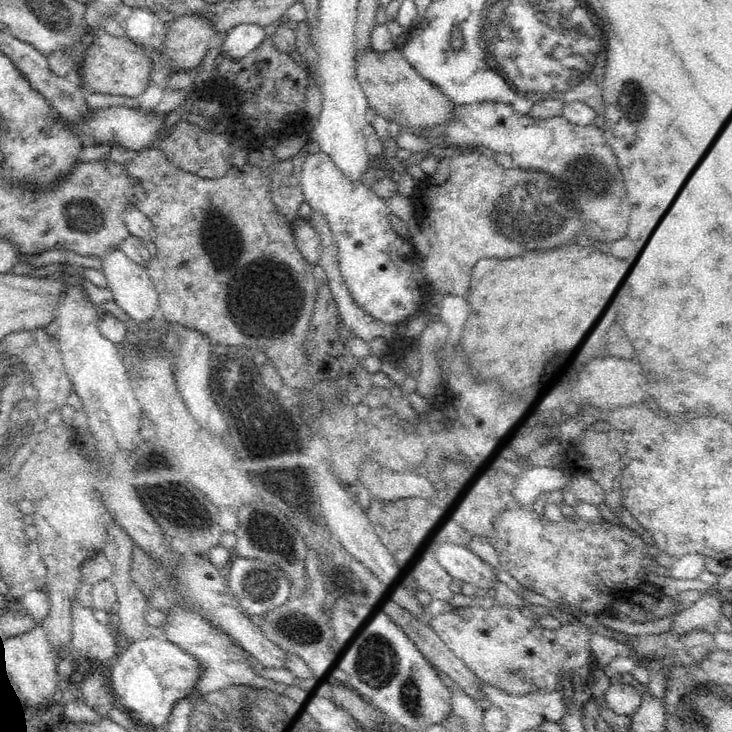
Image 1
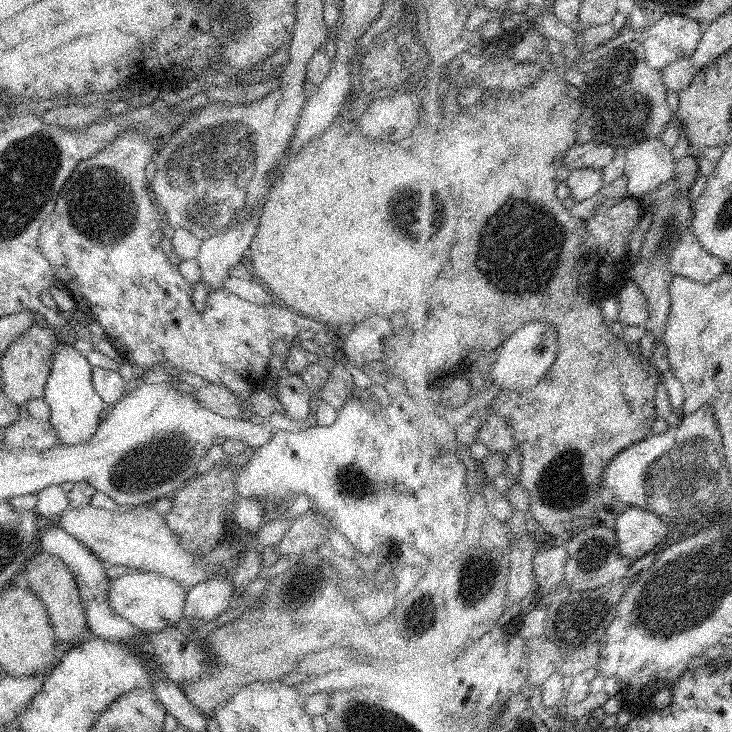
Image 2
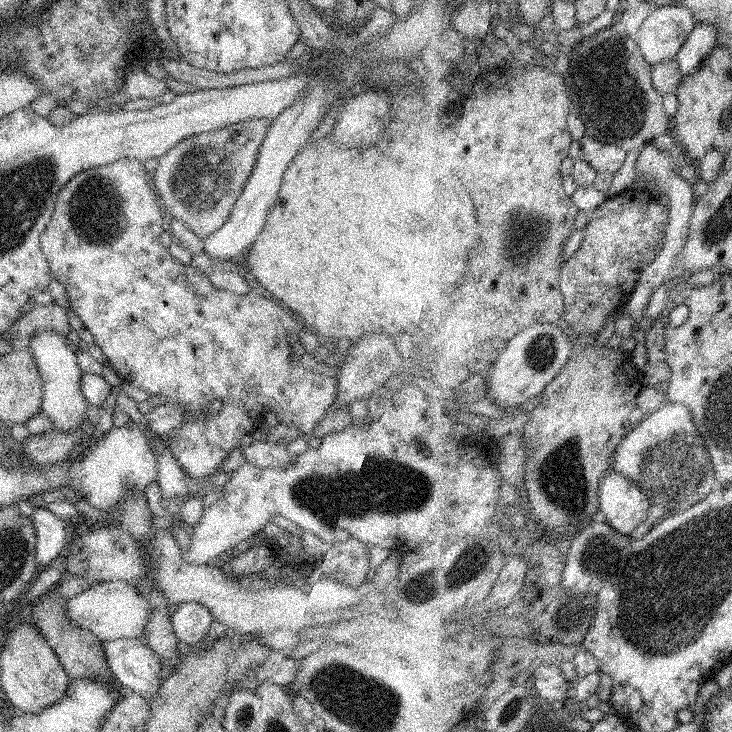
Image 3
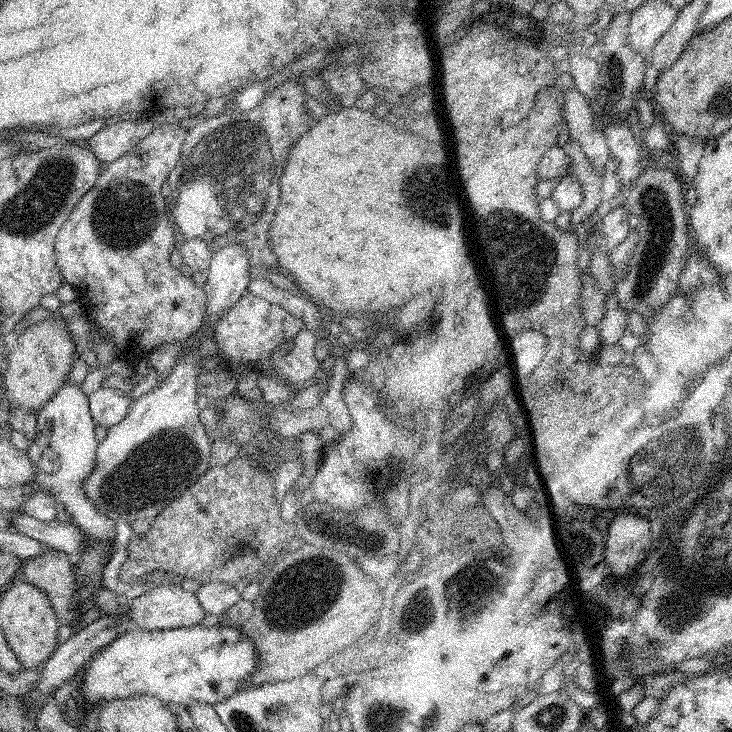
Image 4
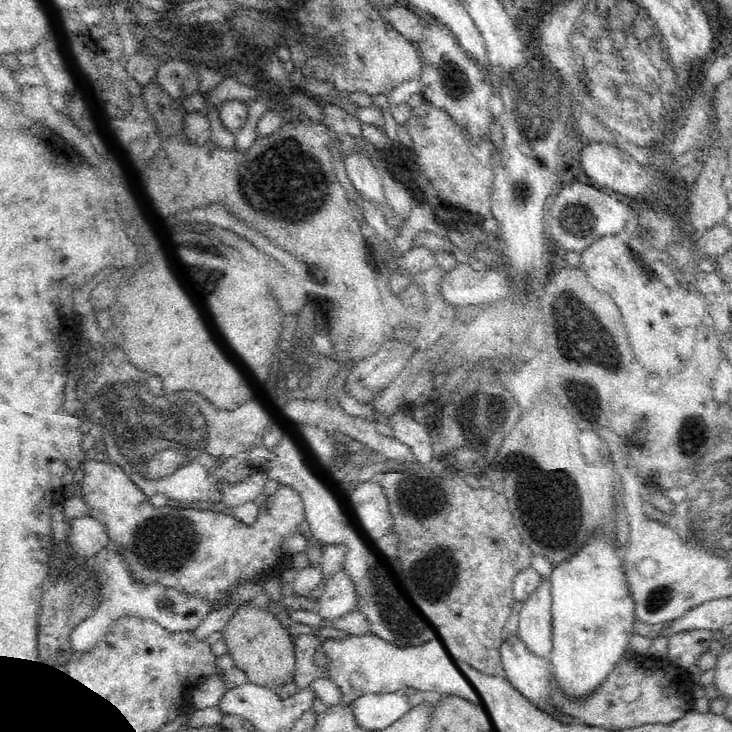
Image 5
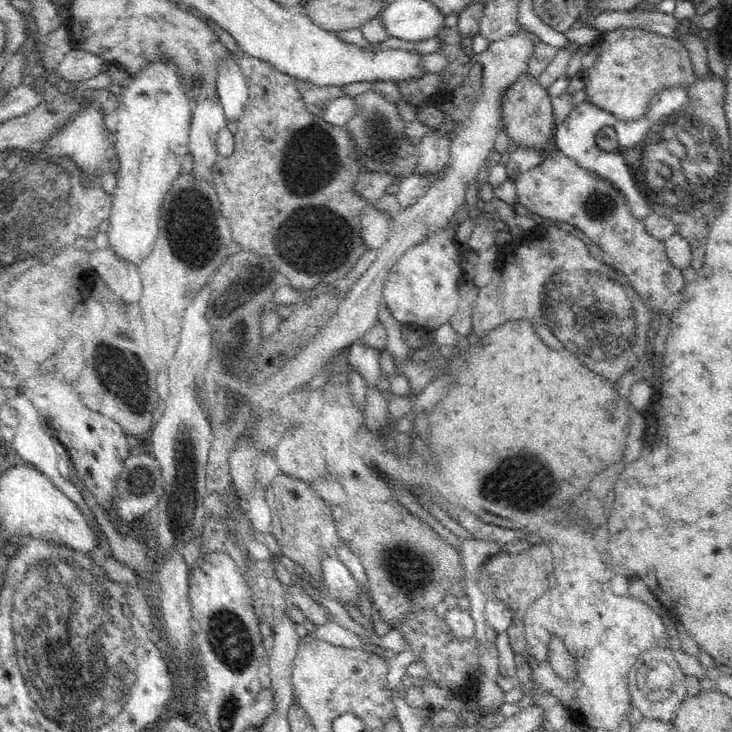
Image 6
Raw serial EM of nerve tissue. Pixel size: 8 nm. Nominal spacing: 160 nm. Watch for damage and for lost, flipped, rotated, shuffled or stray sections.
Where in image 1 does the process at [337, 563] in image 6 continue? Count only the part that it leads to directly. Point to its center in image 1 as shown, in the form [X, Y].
[460, 564]

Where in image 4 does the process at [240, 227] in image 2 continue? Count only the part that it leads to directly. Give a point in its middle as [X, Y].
[227, 278]

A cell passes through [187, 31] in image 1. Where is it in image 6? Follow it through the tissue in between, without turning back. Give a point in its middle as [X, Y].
[347, 2]

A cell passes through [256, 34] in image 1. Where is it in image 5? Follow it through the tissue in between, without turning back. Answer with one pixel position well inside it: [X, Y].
[375, 712]

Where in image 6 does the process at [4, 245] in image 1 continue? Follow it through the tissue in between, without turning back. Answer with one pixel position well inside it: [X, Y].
[78, 64]

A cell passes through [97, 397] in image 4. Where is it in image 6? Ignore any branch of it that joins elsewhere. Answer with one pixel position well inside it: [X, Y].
[434, 155]

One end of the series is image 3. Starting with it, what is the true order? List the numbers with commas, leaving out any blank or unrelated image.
3, 2, 4, 5, 6, 1

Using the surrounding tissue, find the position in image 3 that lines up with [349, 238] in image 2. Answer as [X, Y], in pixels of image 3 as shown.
[358, 241]

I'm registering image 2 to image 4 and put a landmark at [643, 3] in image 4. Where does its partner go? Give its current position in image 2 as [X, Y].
[673, 5]

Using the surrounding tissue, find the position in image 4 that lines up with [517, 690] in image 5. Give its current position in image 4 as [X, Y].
[112, 608]

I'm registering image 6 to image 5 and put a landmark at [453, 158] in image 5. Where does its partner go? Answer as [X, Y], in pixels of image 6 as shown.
[238, 567]

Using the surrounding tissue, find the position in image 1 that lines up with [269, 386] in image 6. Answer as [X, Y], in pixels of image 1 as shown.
[313, 444]

